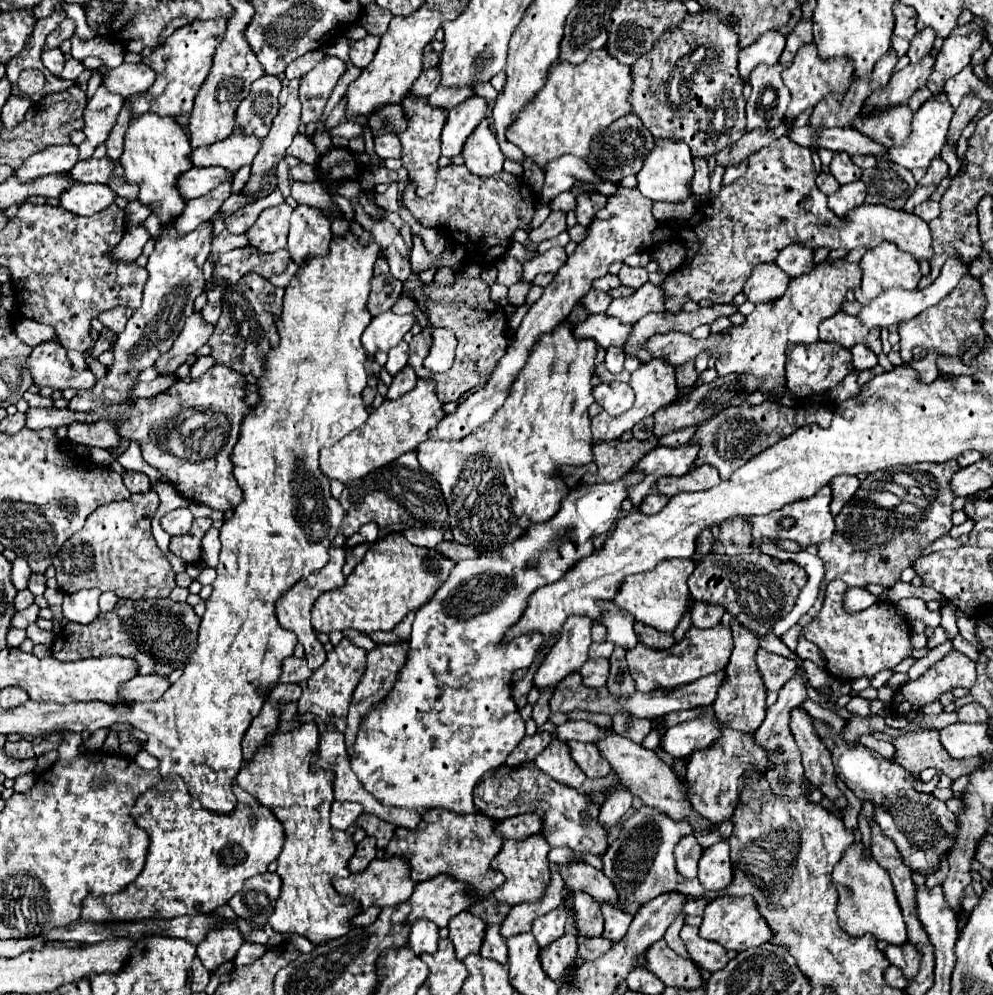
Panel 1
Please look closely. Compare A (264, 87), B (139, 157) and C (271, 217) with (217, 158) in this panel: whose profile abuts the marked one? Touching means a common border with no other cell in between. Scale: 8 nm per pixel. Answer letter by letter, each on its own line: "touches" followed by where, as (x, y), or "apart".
A: touches (253, 135)
B: touches (190, 159)
C: apart

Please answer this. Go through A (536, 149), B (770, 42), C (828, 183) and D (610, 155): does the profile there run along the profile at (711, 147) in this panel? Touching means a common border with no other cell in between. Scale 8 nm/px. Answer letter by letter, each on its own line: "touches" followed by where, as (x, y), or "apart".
A: touches (630, 90)
B: touches (737, 67)
C: apart
D: touches (643, 124)

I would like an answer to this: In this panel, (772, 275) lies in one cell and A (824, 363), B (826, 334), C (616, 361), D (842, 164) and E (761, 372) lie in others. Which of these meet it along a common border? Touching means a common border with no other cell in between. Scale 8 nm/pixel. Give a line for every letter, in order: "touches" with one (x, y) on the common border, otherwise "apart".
A: apart
B: apart
C: apart
D: apart
E: touches (778, 297)

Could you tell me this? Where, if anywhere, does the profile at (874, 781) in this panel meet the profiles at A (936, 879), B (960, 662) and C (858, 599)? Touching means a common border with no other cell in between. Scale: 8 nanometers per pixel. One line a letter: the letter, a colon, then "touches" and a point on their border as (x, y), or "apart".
A: touches (937, 866)
B: apart
C: apart

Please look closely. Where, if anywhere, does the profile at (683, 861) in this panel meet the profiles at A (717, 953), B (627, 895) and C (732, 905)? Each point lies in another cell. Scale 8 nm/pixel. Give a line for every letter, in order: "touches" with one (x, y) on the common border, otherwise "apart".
A: apart
B: touches (682, 875)
C: apart

